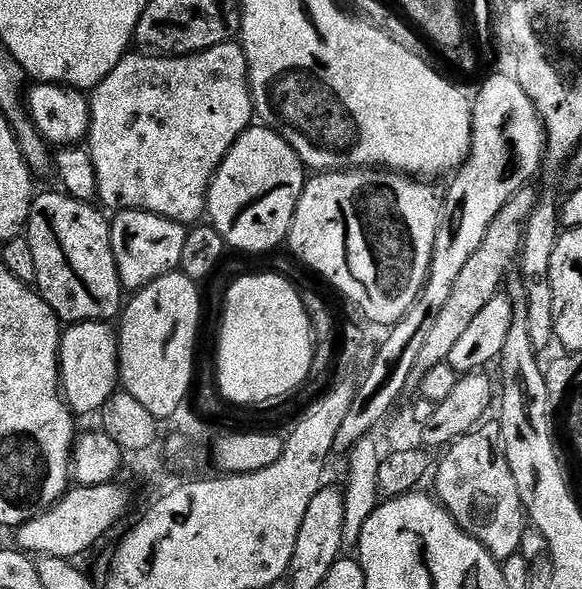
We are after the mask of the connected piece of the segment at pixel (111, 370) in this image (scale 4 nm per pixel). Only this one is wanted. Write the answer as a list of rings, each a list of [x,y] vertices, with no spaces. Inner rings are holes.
[[[73,322],[60,335],[60,389],[73,415],[99,415],[117,393],[120,381],[120,344],[108,322]]]

